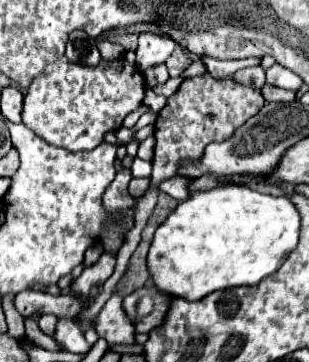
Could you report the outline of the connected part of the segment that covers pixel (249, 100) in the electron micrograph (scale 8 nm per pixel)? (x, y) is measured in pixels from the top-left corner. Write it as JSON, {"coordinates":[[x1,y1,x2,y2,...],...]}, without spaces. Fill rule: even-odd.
{"coordinates":[[203,73,197,77,185,79,181,83,181,87,177,89,177,93,167,99,166,105,159,111,159,117,155,123,157,143,155,143,151,187,135,203,135,211,133,211,135,225,133,225,133,231,129,231,129,235,125,235,125,243,117,253,117,267,115,267,113,275,117,275,117,277,125,275,129,259,141,241,141,231,143,231,143,227,145,227,145,223,147,223,147,219,157,203,157,193,159,193,157,185,163,179,175,177,181,159,199,159,203,155,205,145,209,145,211,141,229,139,229,135,233,135,233,131,237,127,241,127,247,119,251,119,257,111,261,111,263,103,265,103,265,99,263,99,259,89,243,87,243,85,235,83,231,75,225,79,215,79,211,73]]}

